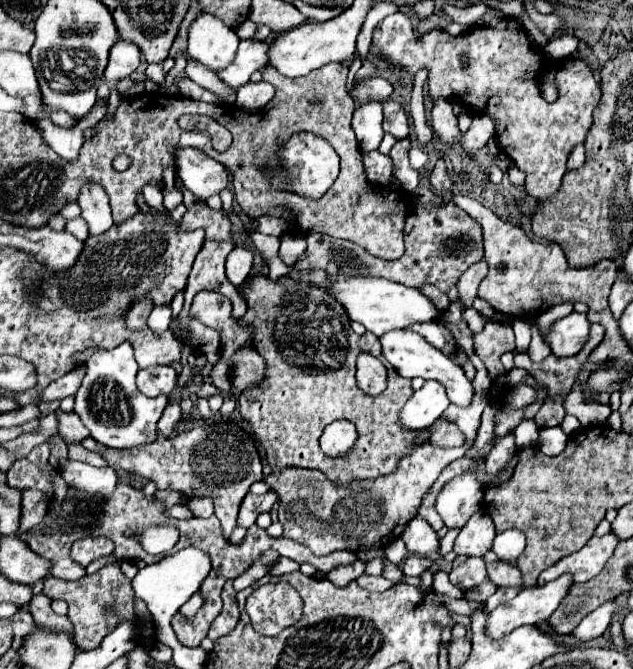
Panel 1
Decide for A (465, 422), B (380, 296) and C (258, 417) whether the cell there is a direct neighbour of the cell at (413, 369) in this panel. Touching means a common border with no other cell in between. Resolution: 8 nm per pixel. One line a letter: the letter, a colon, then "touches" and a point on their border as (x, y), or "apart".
A: touches (464, 406)
B: touches (392, 330)
C: touches (390, 362)

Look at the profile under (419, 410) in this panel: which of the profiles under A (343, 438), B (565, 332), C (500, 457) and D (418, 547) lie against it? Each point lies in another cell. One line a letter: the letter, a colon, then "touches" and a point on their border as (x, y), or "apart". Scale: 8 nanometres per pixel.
A: apart
B: apart
C: apart
D: apart

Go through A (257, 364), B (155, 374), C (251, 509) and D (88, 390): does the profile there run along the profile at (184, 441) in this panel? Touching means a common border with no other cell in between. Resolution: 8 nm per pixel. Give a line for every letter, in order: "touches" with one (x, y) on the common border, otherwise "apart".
A: apart
B: apart
C: touches (239, 507)
D: touches (120, 448)

